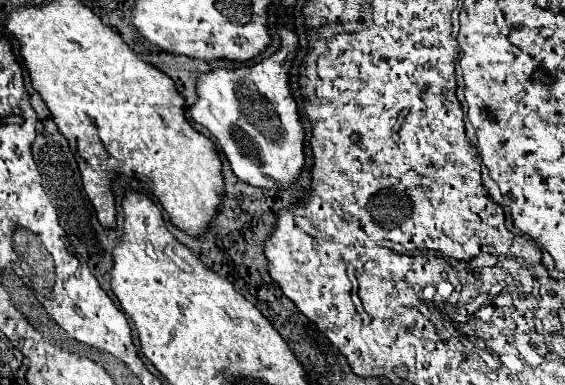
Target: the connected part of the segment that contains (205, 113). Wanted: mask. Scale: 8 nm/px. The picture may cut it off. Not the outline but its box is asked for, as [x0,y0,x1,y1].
[190,25,304,189]

